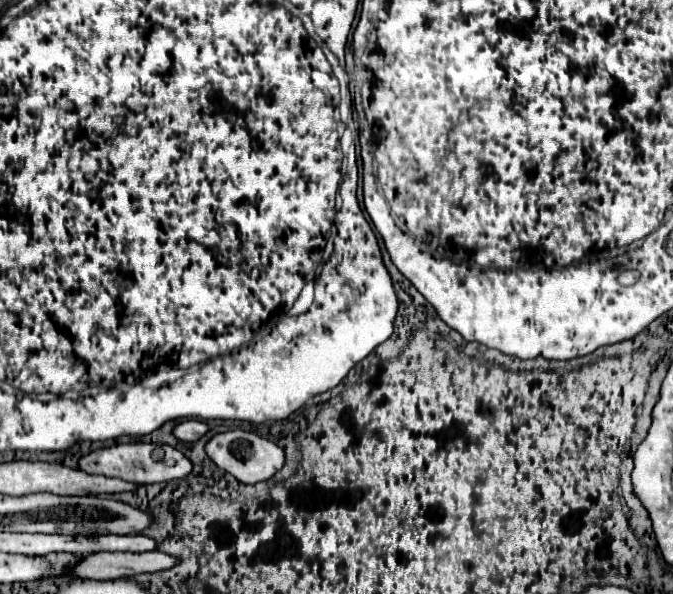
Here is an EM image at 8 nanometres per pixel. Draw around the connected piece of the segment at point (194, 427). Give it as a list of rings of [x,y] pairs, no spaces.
[[[185,419],[181,423],[177,423],[173,427],[173,435],[179,439],[179,441],[197,441],[201,435],[207,433],[207,425],[203,421],[197,421],[197,419]]]

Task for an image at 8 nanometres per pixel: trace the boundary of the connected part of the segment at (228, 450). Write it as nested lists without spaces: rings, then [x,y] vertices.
[[[235,429],[235,431],[213,435],[207,441],[207,445],[205,445],[205,453],[209,455],[209,459],[219,469],[231,473],[237,481],[247,483],[247,485],[253,485],[253,483],[259,483],[259,481],[269,479],[285,463],[285,455],[283,455],[283,449],[281,447],[277,447],[271,441],[267,441],[265,437],[259,437],[259,435],[255,435],[251,431],[243,431],[243,429]]]

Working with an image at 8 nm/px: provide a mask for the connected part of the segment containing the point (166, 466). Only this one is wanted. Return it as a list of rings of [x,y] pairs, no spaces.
[[[119,443],[119,445],[113,445],[113,447],[97,449],[89,455],[85,455],[85,457],[81,457],[79,459],[79,469],[85,471],[85,473],[117,477],[117,479],[123,479],[123,481],[139,483],[139,485],[173,481],[173,479],[181,479],[181,477],[191,473],[191,461],[181,451],[177,451],[169,445],[161,445],[161,449],[163,449],[163,459],[155,461],[153,459],[153,451],[155,451],[153,443]]]

